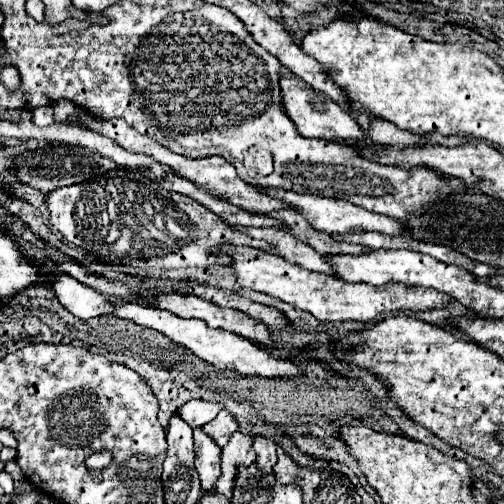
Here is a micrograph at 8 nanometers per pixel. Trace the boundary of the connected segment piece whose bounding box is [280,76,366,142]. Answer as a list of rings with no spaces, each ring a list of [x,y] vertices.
[[[296,76],[280,78],[280,92],[282,92],[282,100],[284,100],[284,110],[302,136],[324,138],[324,140],[358,140],[358,142],[366,138],[366,134],[360,130],[360,126],[348,112],[344,112],[330,96],[324,96],[322,92],[308,88],[308,84],[304,84],[304,80],[300,80]]]

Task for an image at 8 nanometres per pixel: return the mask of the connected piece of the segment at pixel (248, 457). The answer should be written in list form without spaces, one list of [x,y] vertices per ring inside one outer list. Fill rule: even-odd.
[[[236,432],[232,434],[232,440],[222,448],[222,476],[218,480],[216,492],[220,492],[222,496],[228,496],[228,500],[232,498],[232,488],[234,488],[238,470],[242,466],[250,466],[252,462],[256,462],[252,442],[254,440],[248,434]]]

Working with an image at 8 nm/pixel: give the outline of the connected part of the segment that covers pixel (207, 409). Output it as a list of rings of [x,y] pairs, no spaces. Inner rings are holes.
[[[190,400],[188,404],[184,404],[184,408],[178,410],[178,416],[180,416],[184,422],[188,422],[190,428],[200,428],[200,426],[208,424],[220,410],[222,410],[222,406],[216,404],[216,402]]]

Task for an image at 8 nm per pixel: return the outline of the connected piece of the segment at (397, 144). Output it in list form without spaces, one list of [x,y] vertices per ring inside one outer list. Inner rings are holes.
[[[372,120],[372,128],[368,130],[368,138],[374,144],[384,144],[384,146],[394,146],[394,148],[406,148],[406,146],[420,146],[426,144],[424,138],[412,134],[412,132],[404,132],[400,128],[396,128],[392,122],[388,120]]]

